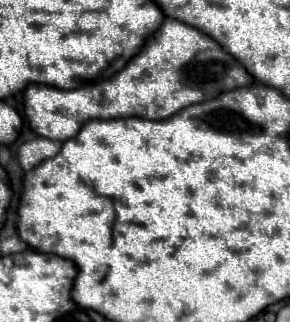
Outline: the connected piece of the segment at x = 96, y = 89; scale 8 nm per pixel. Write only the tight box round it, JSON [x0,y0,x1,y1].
[25,17,255,141]

